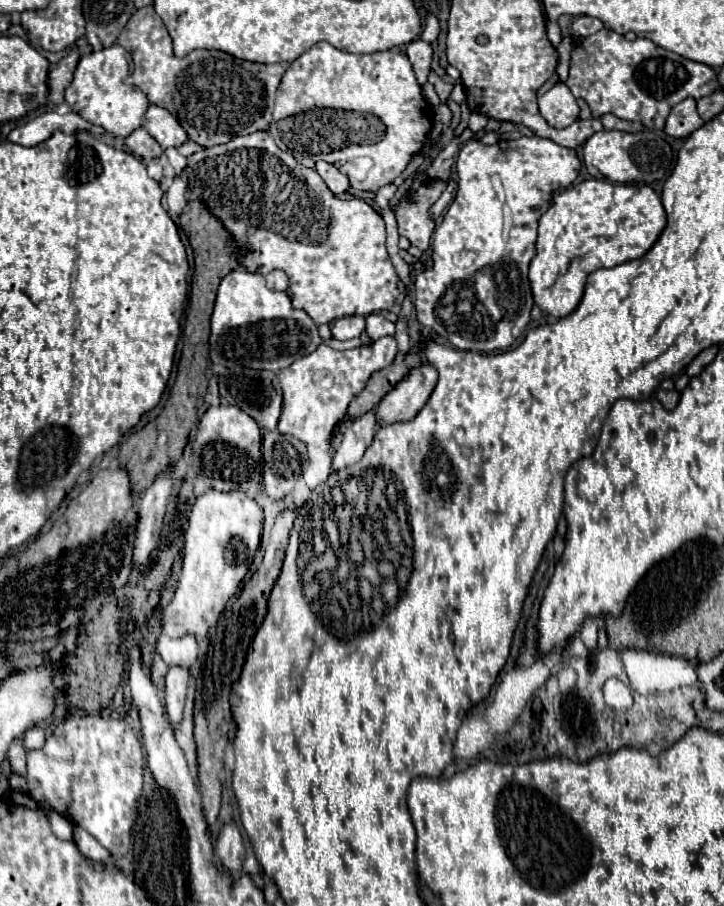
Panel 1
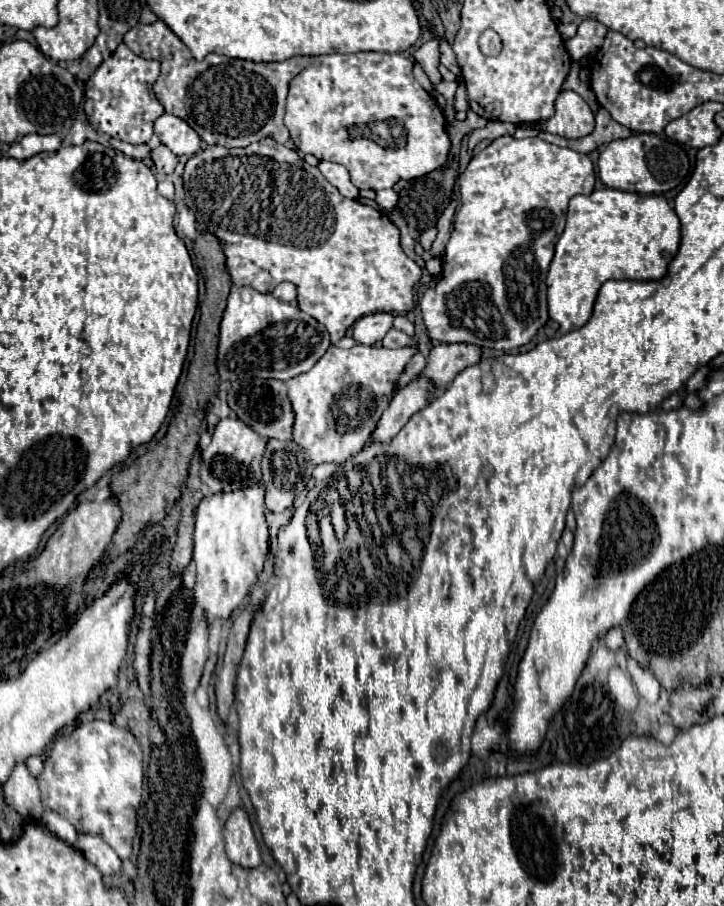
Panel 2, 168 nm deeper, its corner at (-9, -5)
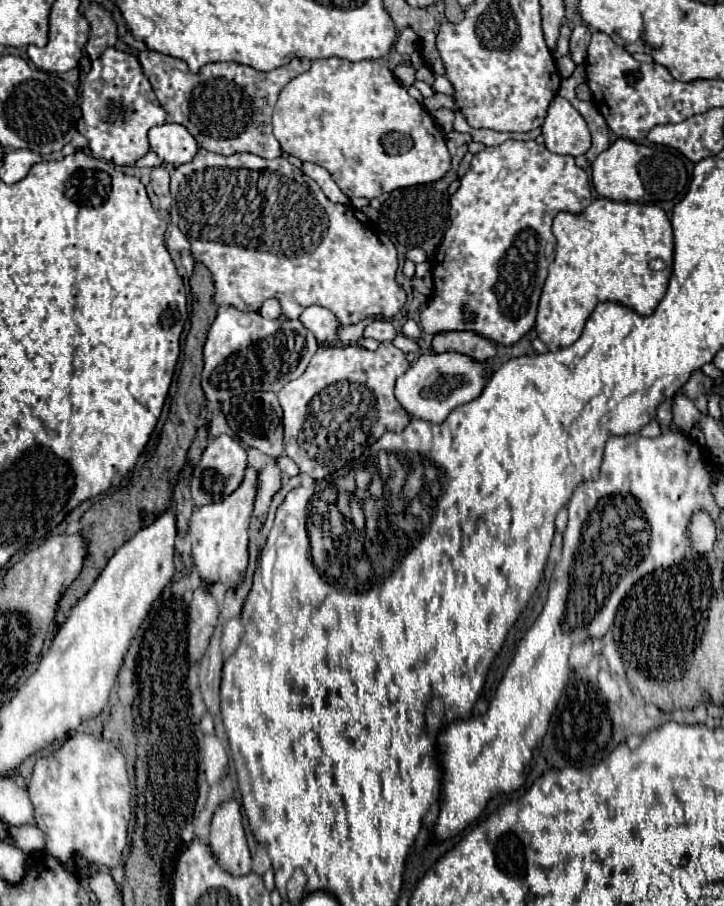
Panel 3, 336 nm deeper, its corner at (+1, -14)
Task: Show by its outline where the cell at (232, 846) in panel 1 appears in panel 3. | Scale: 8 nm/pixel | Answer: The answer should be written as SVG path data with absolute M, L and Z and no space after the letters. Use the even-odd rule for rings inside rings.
M230 799L222 803L212 817L212 831L208 847L218 865L230 875L248 875L252 857L248 851L240 805Z

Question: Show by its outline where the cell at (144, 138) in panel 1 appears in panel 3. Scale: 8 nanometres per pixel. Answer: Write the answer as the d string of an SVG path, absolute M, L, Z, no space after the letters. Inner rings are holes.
M154 167L152 173L150 173L150 179L152 179L152 189L158 197L162 195L168 195L168 183L170 183L170 175L166 171L166 167Z

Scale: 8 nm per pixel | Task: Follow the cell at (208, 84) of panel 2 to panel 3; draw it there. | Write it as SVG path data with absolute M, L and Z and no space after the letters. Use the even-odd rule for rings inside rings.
M120 43L118 49L140 61L144 75L166 111L166 121L184 125L194 135L198 147L220 155L234 155L238 151L248 151L264 159L282 155L282 149L278 149L280 143L272 135L272 111L286 83L310 69L308 59L292 59L288 65L268 73L238 63L208 63L194 75L182 59L152 49L138 51L126 43Z

